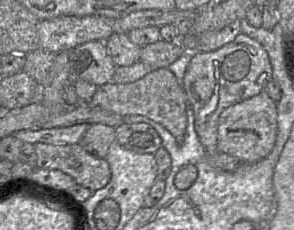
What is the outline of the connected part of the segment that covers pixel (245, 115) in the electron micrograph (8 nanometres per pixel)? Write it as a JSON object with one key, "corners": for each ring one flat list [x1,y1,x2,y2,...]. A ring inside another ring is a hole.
{"corners":[[265,91,225,108,218,119,217,151,230,154,241,163,255,163,273,149,277,135,277,105]]}

